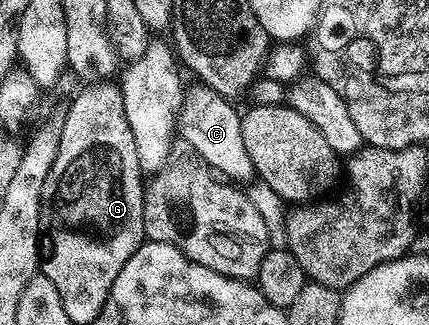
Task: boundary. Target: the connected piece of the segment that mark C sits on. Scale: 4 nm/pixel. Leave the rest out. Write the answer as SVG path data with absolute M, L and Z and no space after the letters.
M195 84L190 91L184 93L182 109L178 112L177 132L180 139L194 146L200 157L209 167L226 179L241 182L250 181L254 177L253 163L247 156L243 145L243 134L240 111L236 111L226 97L202 84Z

